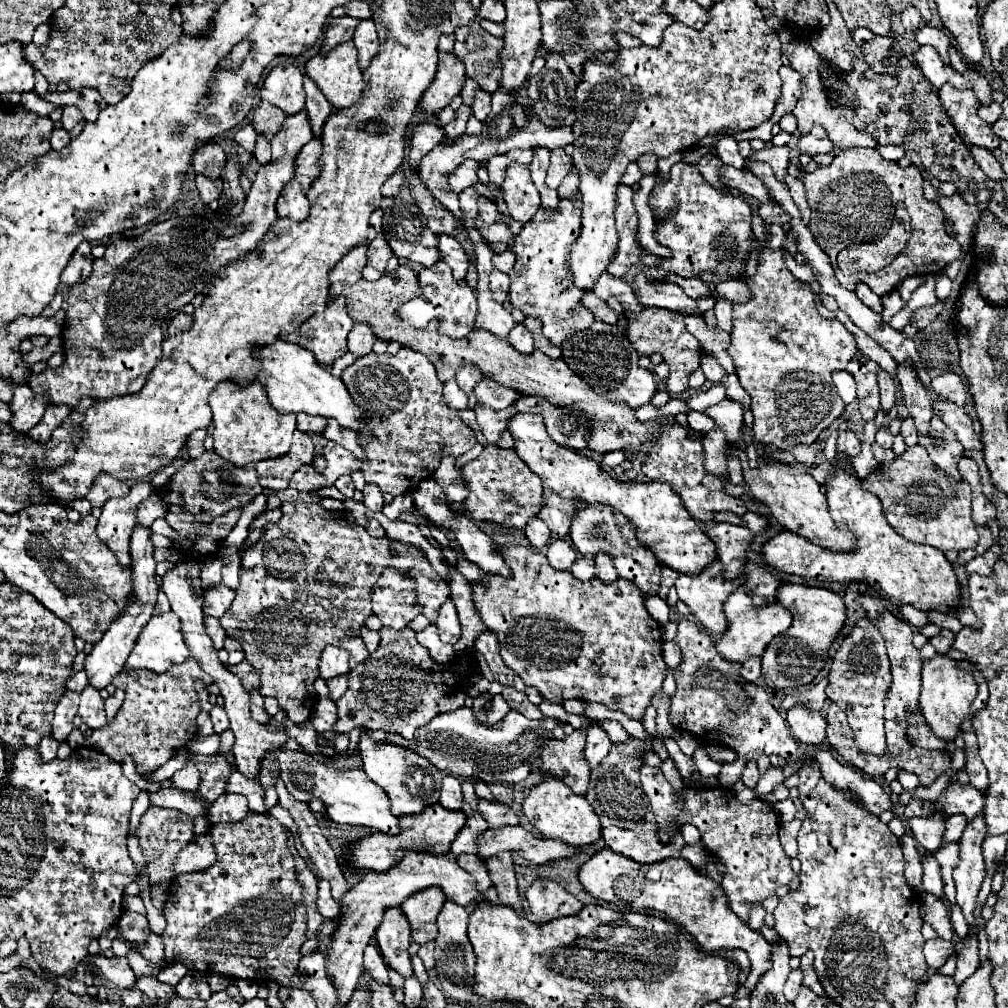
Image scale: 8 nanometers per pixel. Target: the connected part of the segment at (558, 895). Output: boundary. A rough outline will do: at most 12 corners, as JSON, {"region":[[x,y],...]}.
{"region":[[549,879],[527,889],[533,915],[543,923],[575,915],[583,903]]}

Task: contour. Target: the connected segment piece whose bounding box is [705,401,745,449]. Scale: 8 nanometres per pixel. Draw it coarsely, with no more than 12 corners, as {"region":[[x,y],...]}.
{"region":[[721,401],[709,409],[731,445],[741,449],[743,409],[735,401]]}

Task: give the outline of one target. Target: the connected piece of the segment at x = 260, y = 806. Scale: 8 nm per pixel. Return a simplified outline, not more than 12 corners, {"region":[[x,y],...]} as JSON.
{"region":[[231,771],[225,791],[247,797],[249,809],[265,813],[259,781]]}

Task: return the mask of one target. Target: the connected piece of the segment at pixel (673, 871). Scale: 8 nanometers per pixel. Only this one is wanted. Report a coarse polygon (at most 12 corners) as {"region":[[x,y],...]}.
{"region":[[603,847],[579,869],[595,899],[653,909],[705,951],[747,951],[749,997],[771,945],[689,861],[631,861]]}

